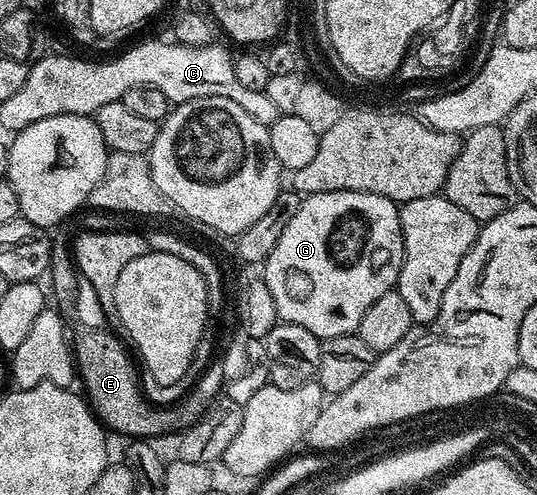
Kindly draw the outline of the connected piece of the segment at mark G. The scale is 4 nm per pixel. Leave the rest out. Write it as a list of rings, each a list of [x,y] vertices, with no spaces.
[[[337,190],[336,192],[316,192],[305,195],[296,208],[296,216],[288,220],[284,232],[280,232],[280,240],[276,240],[276,248],[266,258],[264,263],[264,281],[268,284],[268,292],[272,292],[272,300],[276,300],[276,312],[283,322],[300,324],[300,328],[308,328],[320,340],[344,336],[357,331],[360,320],[364,320],[364,312],[384,296],[384,292],[395,289],[400,276],[400,268],[404,260],[404,240],[402,239],[402,229],[400,228],[400,216],[398,215],[399,203],[388,200],[388,196],[380,196],[372,192],[352,192],[351,190]]]

